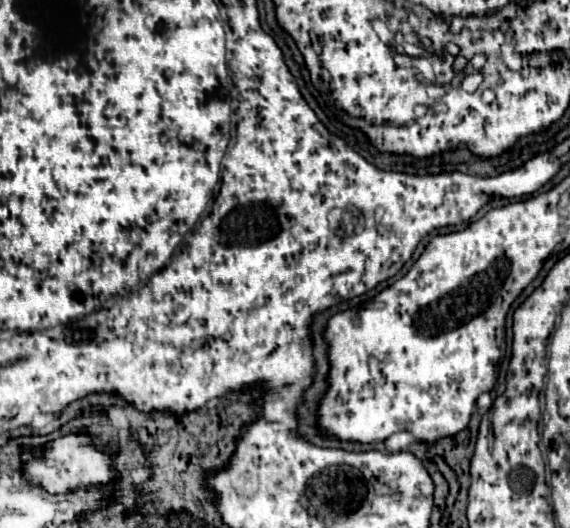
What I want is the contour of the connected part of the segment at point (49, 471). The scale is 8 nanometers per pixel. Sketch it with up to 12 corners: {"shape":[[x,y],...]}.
{"shape":[[86,434],[22,454],[32,482],[50,494],[92,484],[108,488],[110,458]]}

